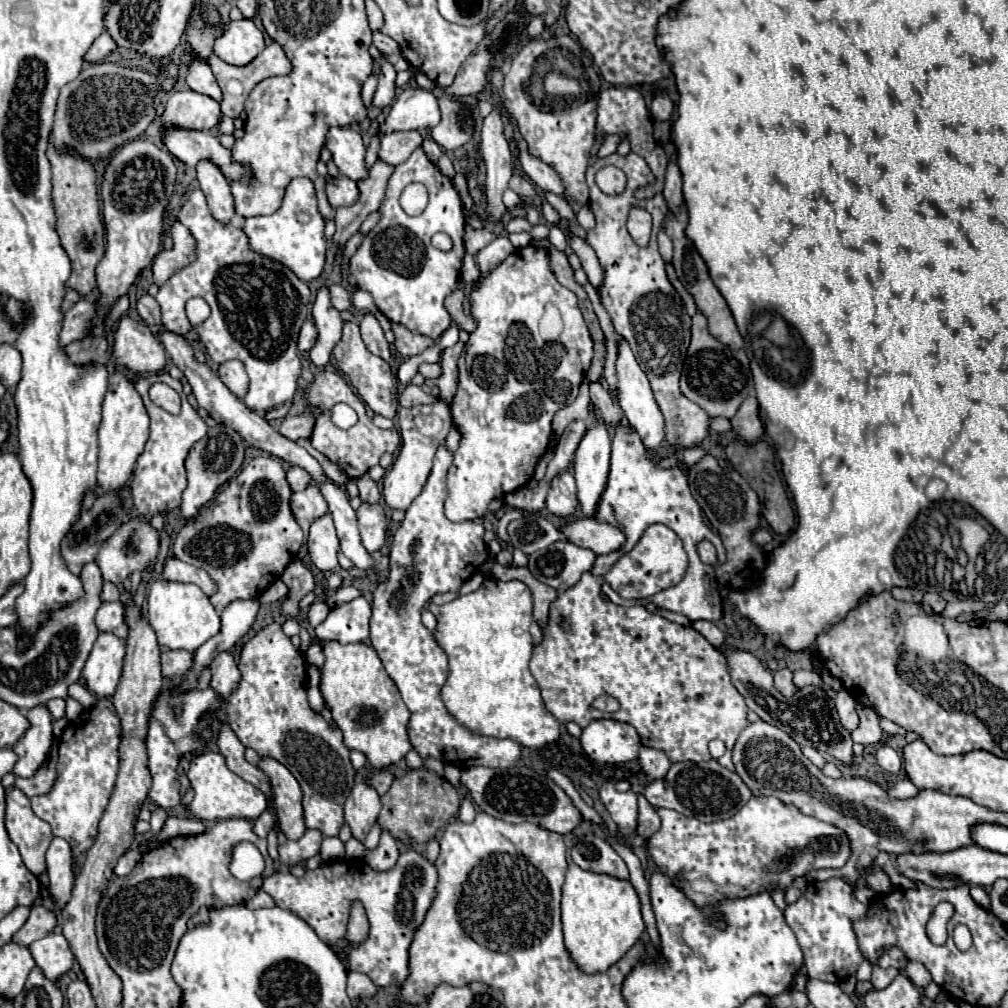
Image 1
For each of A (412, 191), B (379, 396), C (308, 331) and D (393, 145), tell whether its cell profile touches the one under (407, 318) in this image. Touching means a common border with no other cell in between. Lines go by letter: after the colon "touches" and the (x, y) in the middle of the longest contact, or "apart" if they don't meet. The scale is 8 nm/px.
A: touches (425, 206)
B: apart
C: apart
D: touches (408, 157)

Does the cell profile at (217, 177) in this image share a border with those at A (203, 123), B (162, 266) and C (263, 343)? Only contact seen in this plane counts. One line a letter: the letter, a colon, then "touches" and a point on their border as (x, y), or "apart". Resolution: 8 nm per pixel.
A: apart
B: apart
C: touches (209, 208)

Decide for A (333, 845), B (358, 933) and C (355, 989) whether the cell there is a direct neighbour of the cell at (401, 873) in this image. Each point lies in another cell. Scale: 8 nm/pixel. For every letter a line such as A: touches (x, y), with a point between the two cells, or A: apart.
A: touches (333, 860)
B: touches (348, 921)
C: touches (365, 975)

